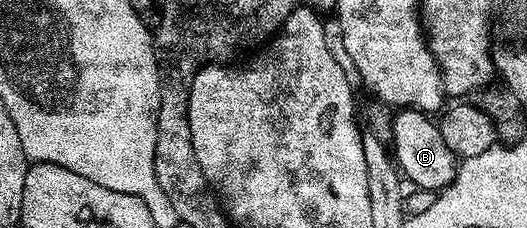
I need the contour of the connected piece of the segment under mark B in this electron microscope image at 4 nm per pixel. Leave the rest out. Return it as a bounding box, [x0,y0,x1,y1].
[390,106,460,194]

